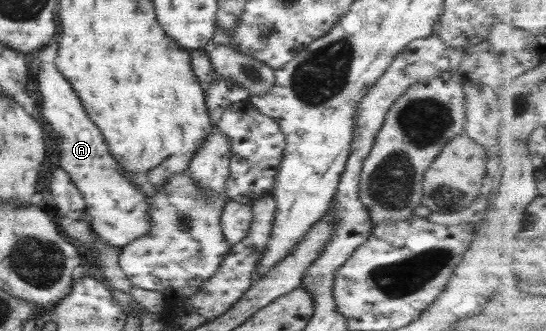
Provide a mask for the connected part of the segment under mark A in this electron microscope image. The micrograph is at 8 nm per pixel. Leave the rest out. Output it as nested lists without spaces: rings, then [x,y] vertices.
[[[41,62],[36,78],[42,96],[42,104],[37,110],[40,110],[44,120],[52,126],[59,151],[59,164],[82,193],[85,213],[91,216],[91,228],[110,246],[128,246],[133,240],[146,234],[151,227],[147,197],[128,179],[119,175],[119,164],[110,154],[103,134],[90,120],[82,101],[71,84],[56,69],[54,62]]]

